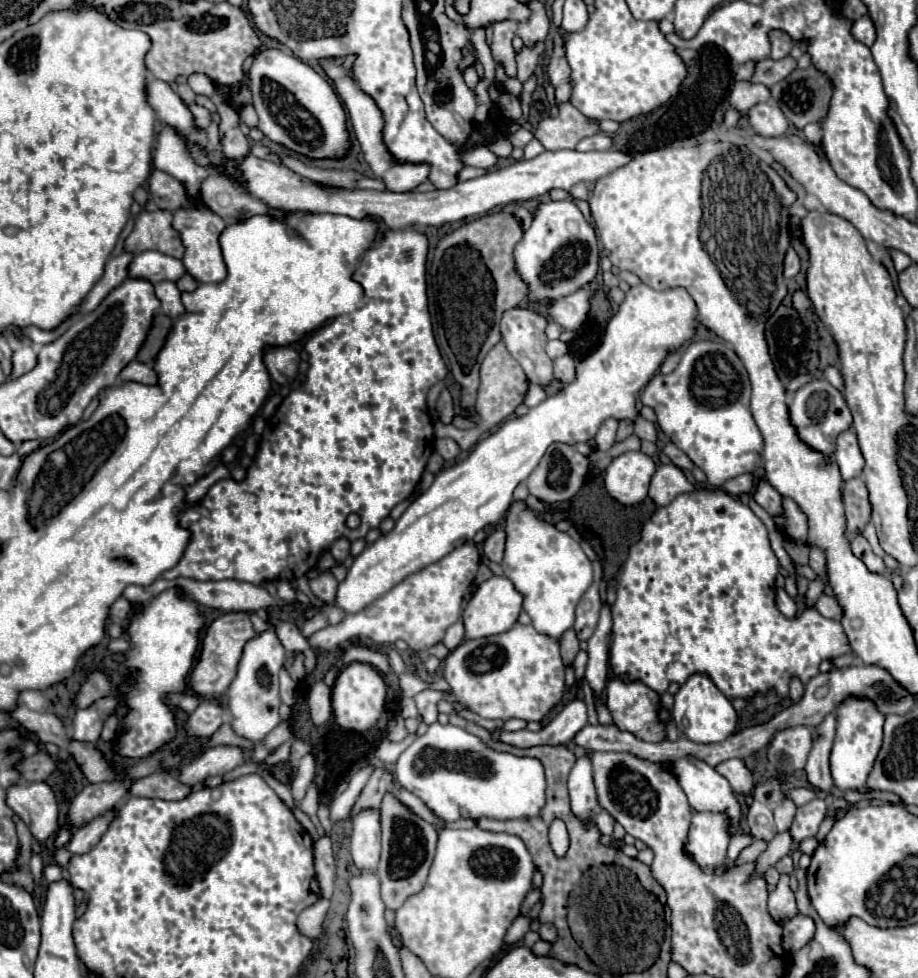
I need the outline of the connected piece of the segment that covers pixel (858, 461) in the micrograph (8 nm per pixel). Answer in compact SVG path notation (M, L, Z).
M845 431L837 437L837 445L835 445L835 463L841 471L843 483L859 477L865 465L865 459L861 455L861 449L857 445L857 435L853 431Z

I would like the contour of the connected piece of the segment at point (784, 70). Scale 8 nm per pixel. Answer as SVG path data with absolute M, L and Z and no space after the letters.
M787 55L783 59L763 59L763 61L757 61L755 63L755 73L751 77L751 83L761 83L761 85L775 85L779 83L781 79L785 79L793 69L797 67L797 61Z

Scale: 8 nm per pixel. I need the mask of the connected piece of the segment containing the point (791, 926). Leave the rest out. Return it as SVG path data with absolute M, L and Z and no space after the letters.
M797 913L793 919L789 919L783 925L783 947L789 953L799 951L803 945L807 945L815 935L815 923L809 915Z

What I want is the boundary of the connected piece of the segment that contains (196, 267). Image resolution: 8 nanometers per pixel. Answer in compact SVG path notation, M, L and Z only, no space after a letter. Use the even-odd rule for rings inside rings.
M195 205L195 207L181 207L173 213L173 227L179 231L185 255L183 255L183 265L185 269L201 283L219 283L219 279L225 279L225 263L219 247L219 235L225 227L225 221L213 213L205 205Z

